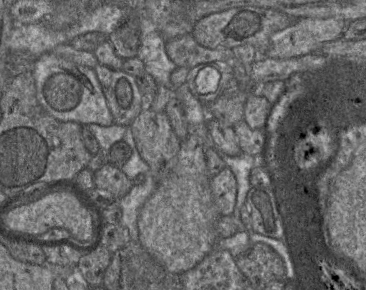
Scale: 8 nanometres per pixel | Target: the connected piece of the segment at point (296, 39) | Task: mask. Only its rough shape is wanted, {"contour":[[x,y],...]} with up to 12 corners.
{"contour":[[338,18],[295,19],[271,36],[260,57],[317,52],[342,37]]}

